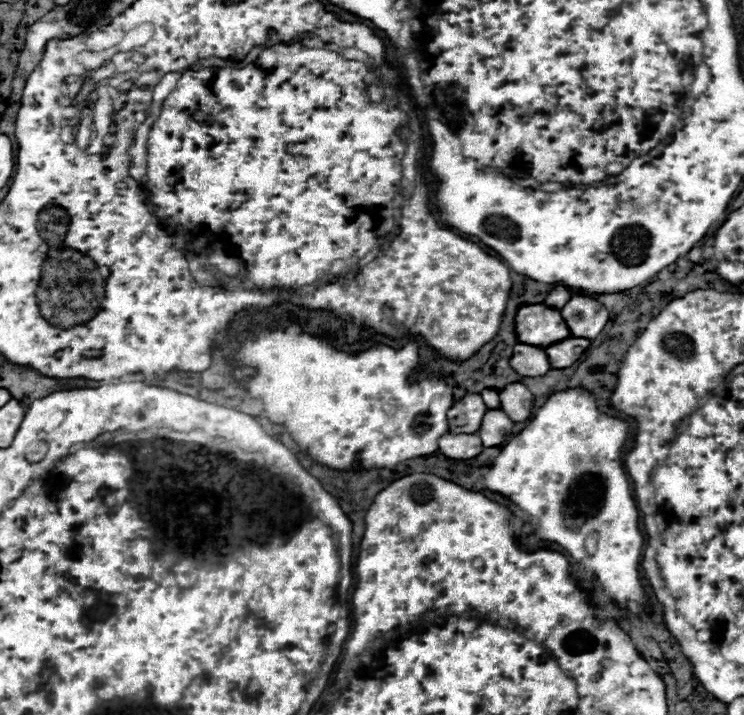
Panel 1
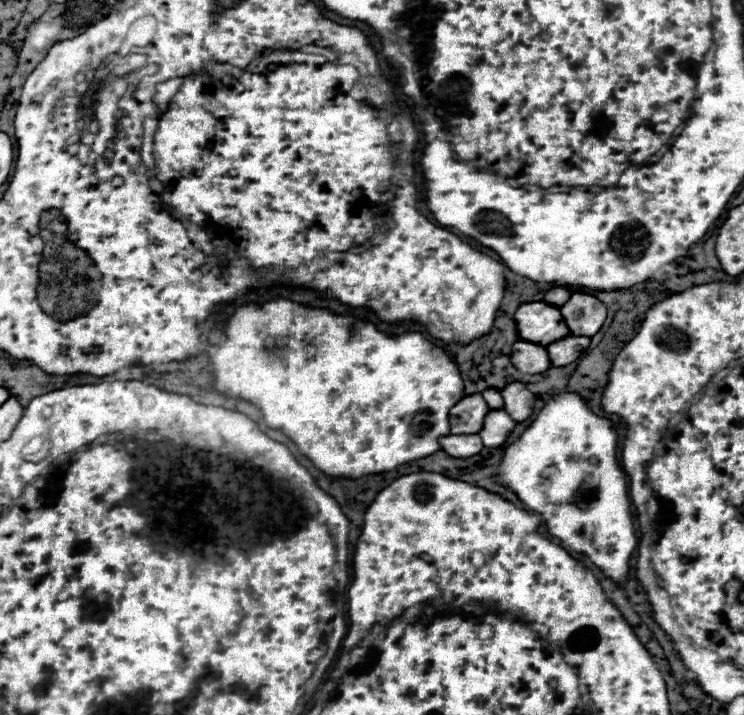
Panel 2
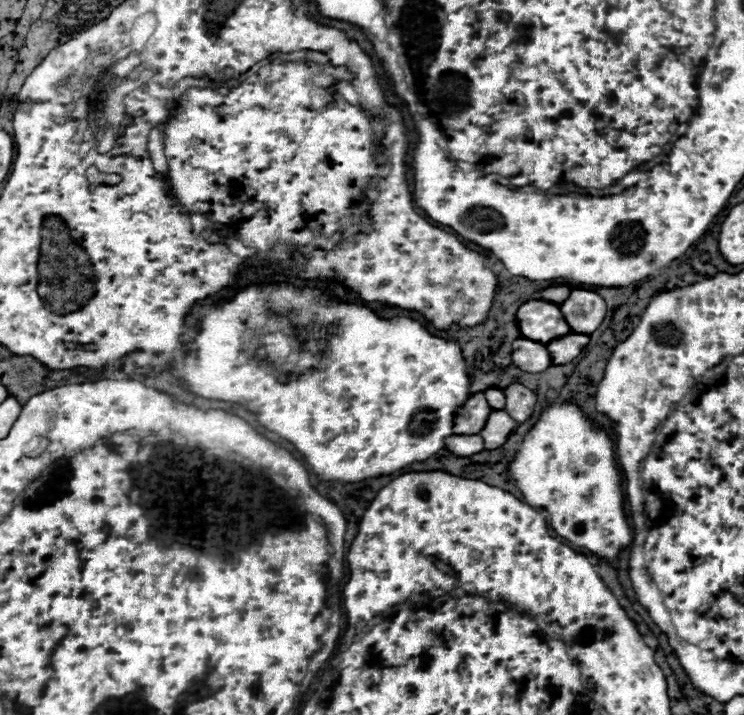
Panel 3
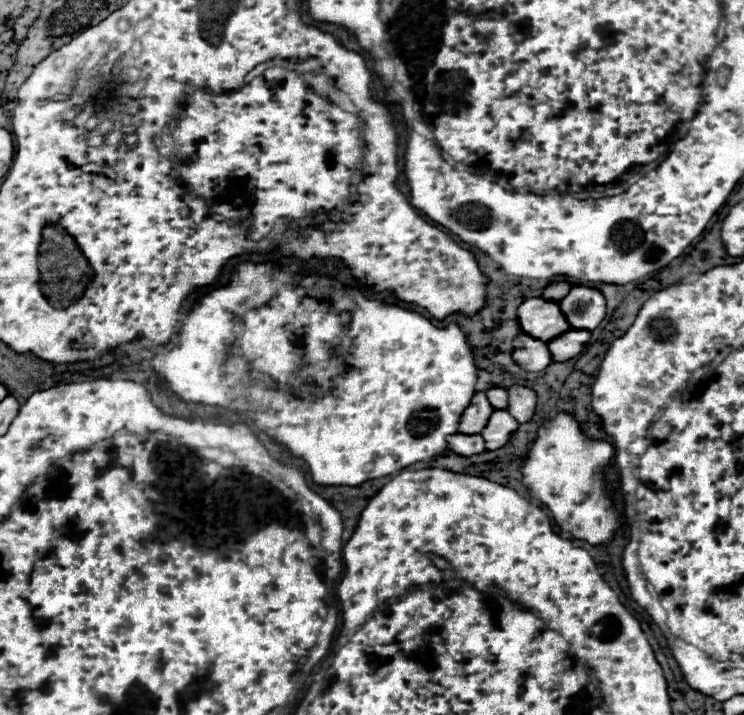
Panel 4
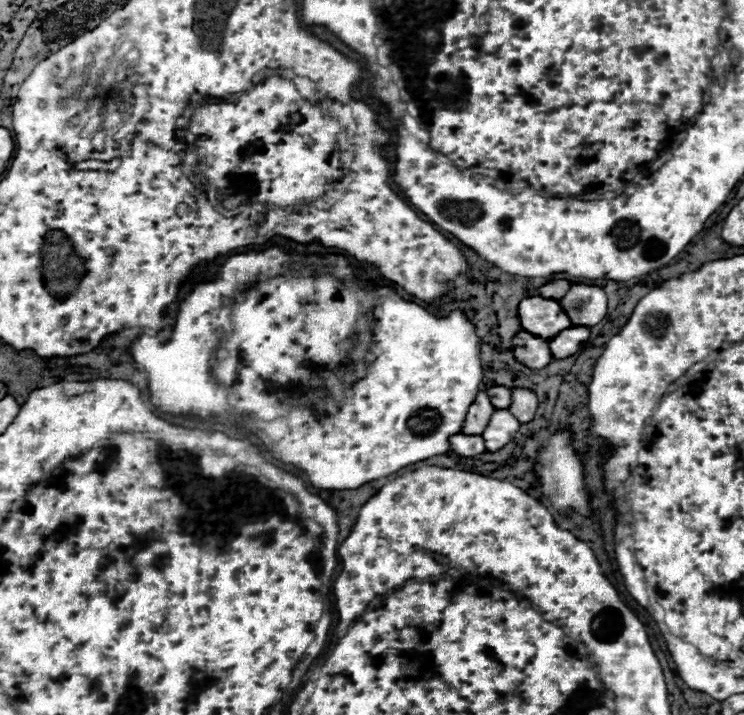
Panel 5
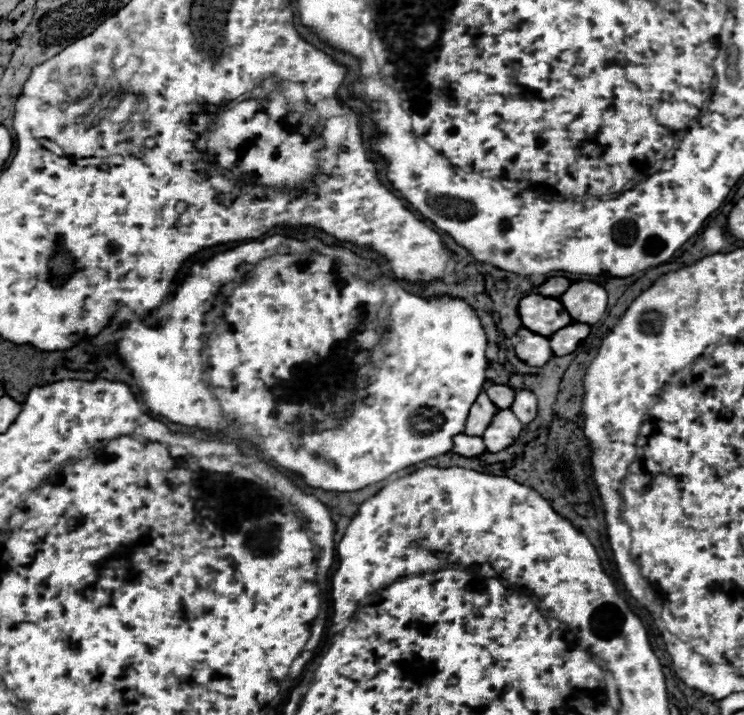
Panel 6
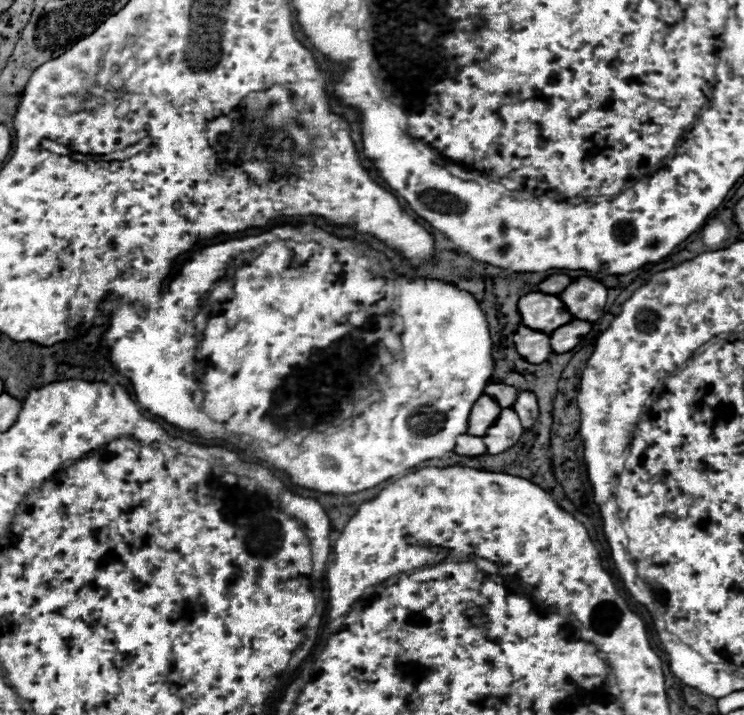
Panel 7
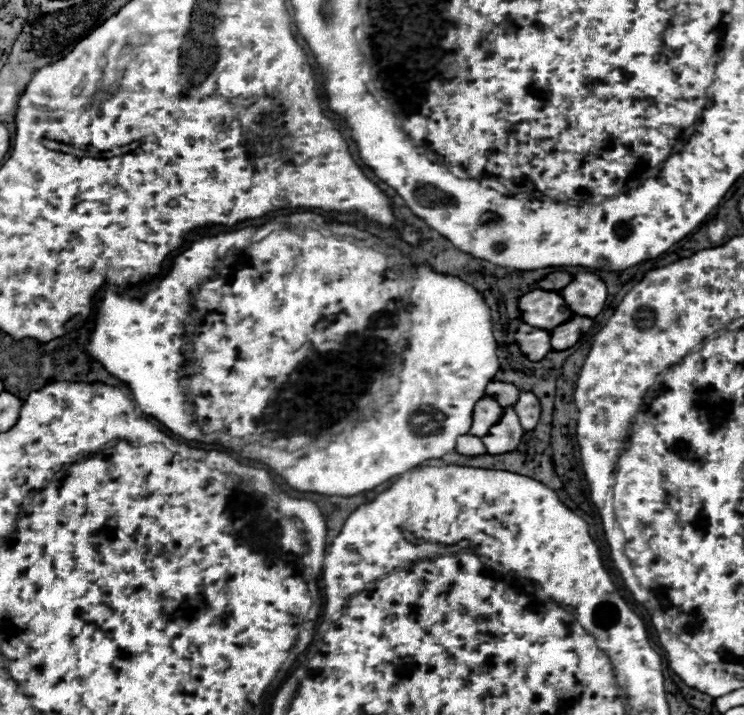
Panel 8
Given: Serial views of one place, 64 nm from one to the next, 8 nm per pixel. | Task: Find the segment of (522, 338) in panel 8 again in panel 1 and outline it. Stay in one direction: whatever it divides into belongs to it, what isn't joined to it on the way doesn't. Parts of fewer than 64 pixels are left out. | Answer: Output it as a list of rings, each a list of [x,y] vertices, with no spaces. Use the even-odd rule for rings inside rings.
[[[518,342],[514,346],[510,366],[512,366],[512,370],[516,370],[522,376],[544,376],[550,370],[546,352],[538,346],[530,346],[530,344],[522,344],[522,342]]]

